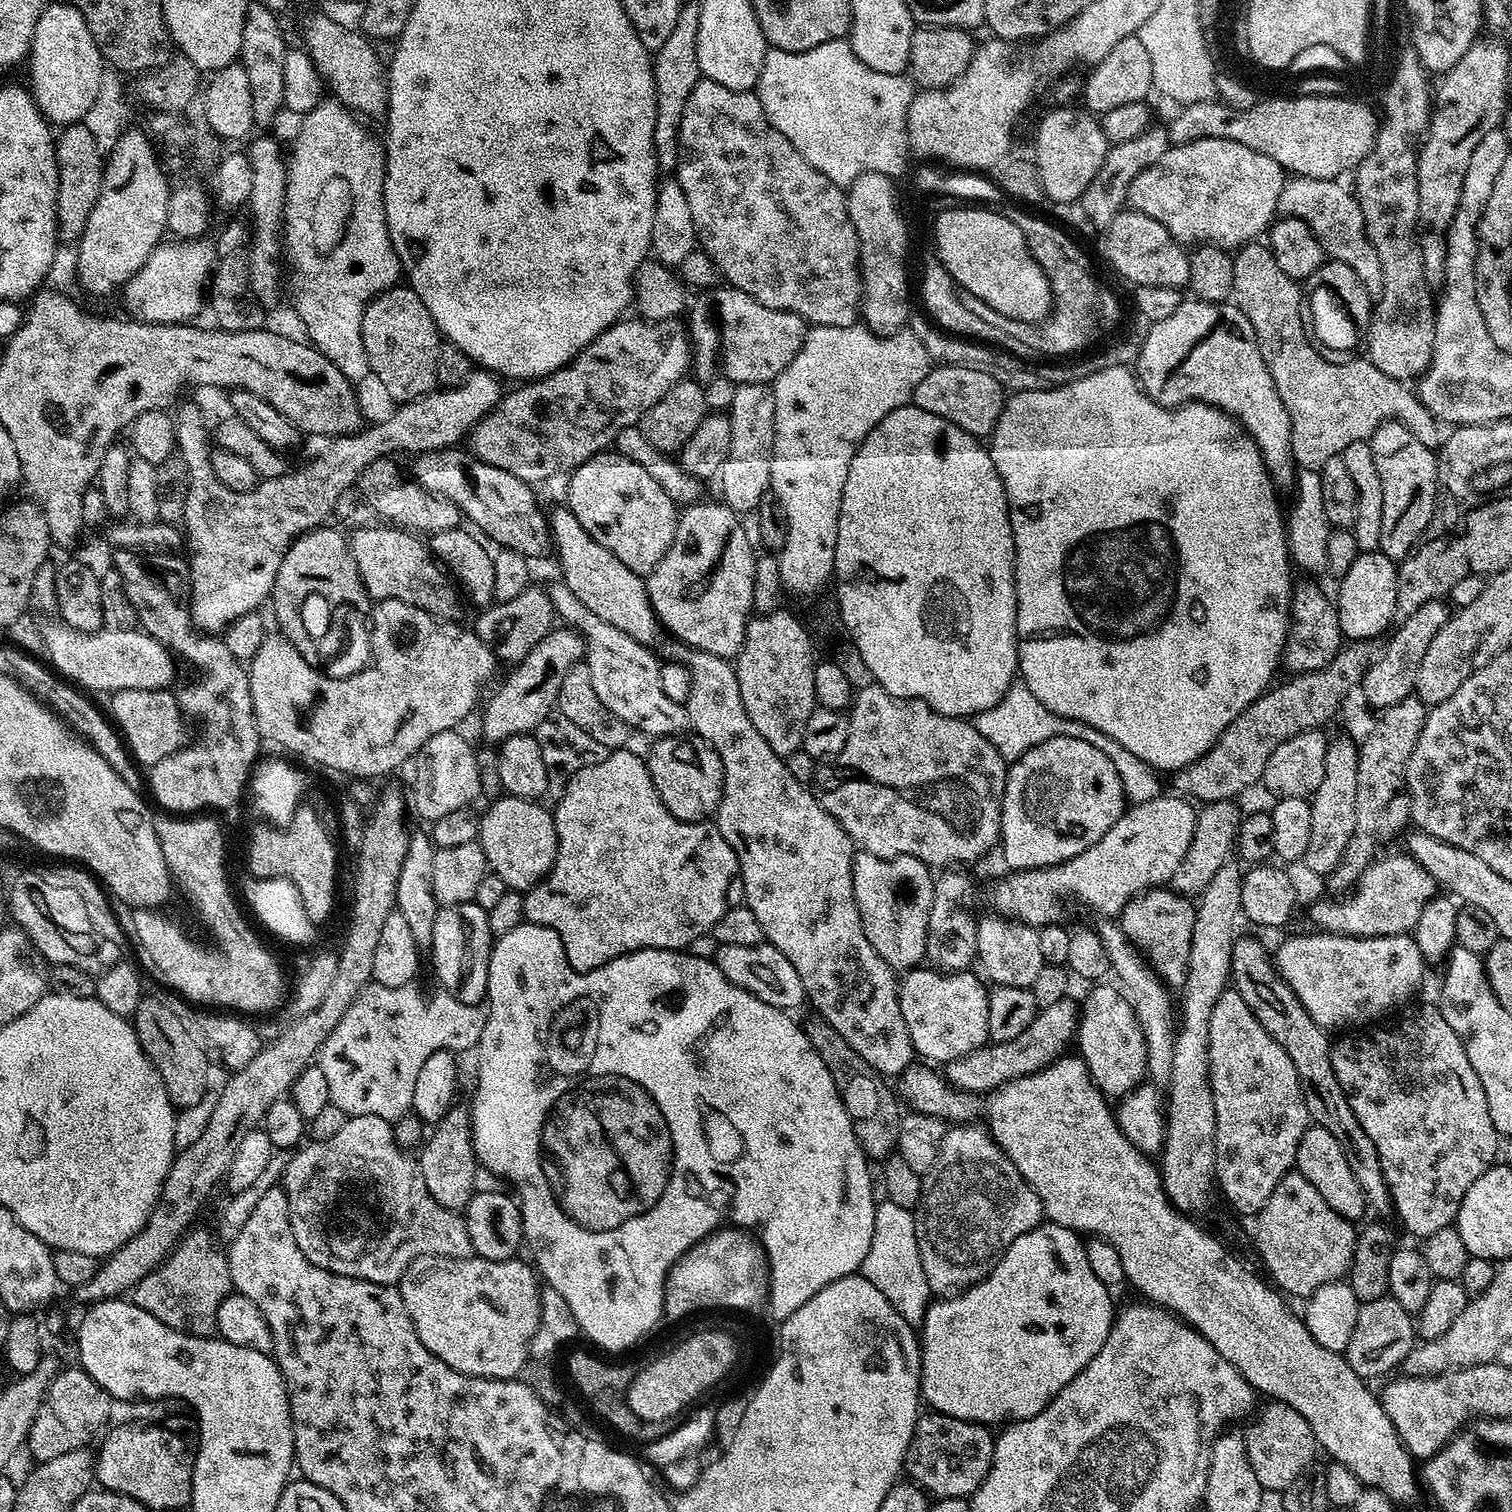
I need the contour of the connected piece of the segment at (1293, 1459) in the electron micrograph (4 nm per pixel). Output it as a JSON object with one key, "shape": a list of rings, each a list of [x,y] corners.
{"shape":[[[1275,1402],[1265,1405],[1264,1409],[1261,1407],[1255,1413],[1251,1421],[1253,1424],[1244,1432],[1246,1454],[1250,1458],[1250,1466],[1254,1466],[1254,1475],[1260,1485],[1270,1492],[1283,1492],[1295,1479],[1313,1467],[1312,1459],[1318,1453],[1318,1445],[1306,1418],[1302,1418],[1298,1410]]]}

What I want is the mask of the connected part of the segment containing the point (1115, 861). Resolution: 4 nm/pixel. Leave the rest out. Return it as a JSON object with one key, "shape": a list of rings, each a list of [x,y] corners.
{"shape":[[[1161,794],[1150,802],[1131,805],[1082,854],[1048,868],[1009,871],[1009,876],[1002,877],[992,888],[991,911],[1033,926],[1059,924],[1065,919],[1060,903],[1070,896],[1097,912],[1100,918],[1119,917],[1130,898],[1147,888],[1167,885],[1182,858],[1186,858],[1198,815],[1197,809],[1191,806],[1187,799],[1176,794]]]}

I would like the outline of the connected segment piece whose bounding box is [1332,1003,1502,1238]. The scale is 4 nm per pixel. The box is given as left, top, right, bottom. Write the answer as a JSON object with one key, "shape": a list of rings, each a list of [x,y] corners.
{"shape":[[[1435,1003],[1414,1009],[1389,1028],[1376,1027],[1380,1026],[1341,1035],[1344,1037],[1333,1043],[1334,1074],[1338,1074],[1338,1082],[1342,1082],[1342,1090],[1348,1095],[1350,1110],[1354,1110],[1358,1122],[1362,1122],[1362,1130],[1366,1130],[1378,1146],[1395,1219],[1400,1219],[1401,1226],[1410,1235],[1423,1238],[1455,1225],[1466,1190],[1497,1163],[1496,1151],[1501,1151],[1502,1137],[1494,1130],[1494,1122],[1490,1122],[1490,1106],[1486,1106],[1482,1082],[1478,1082],[1470,1058],[1466,1058],[1458,1034],[1454,1034],[1450,1022],[1442,1018]]]}

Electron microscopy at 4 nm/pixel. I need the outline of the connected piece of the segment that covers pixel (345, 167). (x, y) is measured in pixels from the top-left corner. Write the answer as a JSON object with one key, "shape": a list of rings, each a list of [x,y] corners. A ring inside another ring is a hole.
{"shape":[[[335,98],[321,99],[320,103],[305,113],[299,122],[301,122],[300,129],[297,130],[296,141],[292,144],[292,156],[290,152],[286,160],[288,193],[284,203],[284,226],[282,229],[282,244],[286,249],[287,259],[288,256],[292,259],[292,292],[296,295],[296,312],[300,315],[305,330],[308,331],[309,337],[307,336],[307,339],[311,341],[314,347],[323,356],[330,358],[330,362],[334,362],[334,366],[338,366],[338,370],[342,370],[342,374],[346,374],[348,380],[359,382],[359,380],[369,379],[370,376],[368,355],[362,342],[362,314],[364,308],[377,292],[393,287],[399,281],[396,279],[401,279],[402,276],[400,260],[396,257],[396,251],[392,248],[392,243],[388,237],[388,223],[384,213],[384,149],[381,141],[379,139],[376,141],[374,137],[367,136],[364,133],[363,126],[359,124],[361,121]]]}

